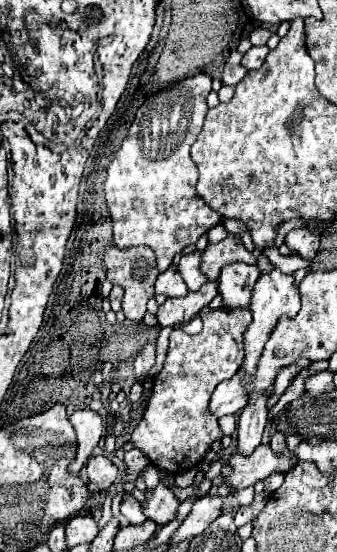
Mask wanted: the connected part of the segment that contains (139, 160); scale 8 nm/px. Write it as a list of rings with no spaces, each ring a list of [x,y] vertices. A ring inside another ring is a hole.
[[[198,73],[194,77],[186,77],[178,83],[172,83],[166,89],[148,97],[136,111],[128,135],[122,141],[120,151],[116,153],[106,171],[104,191],[114,223],[114,245],[118,249],[128,249],[134,245],[150,247],[156,253],[158,273],[164,273],[172,265],[172,257],[176,253],[180,253],[188,245],[194,245],[198,237],[206,233],[206,229],[220,223],[220,215],[196,195],[198,169],[190,157],[192,141],[196,141],[208,111],[206,97],[210,93],[210,85],[212,85],[210,75]]]

